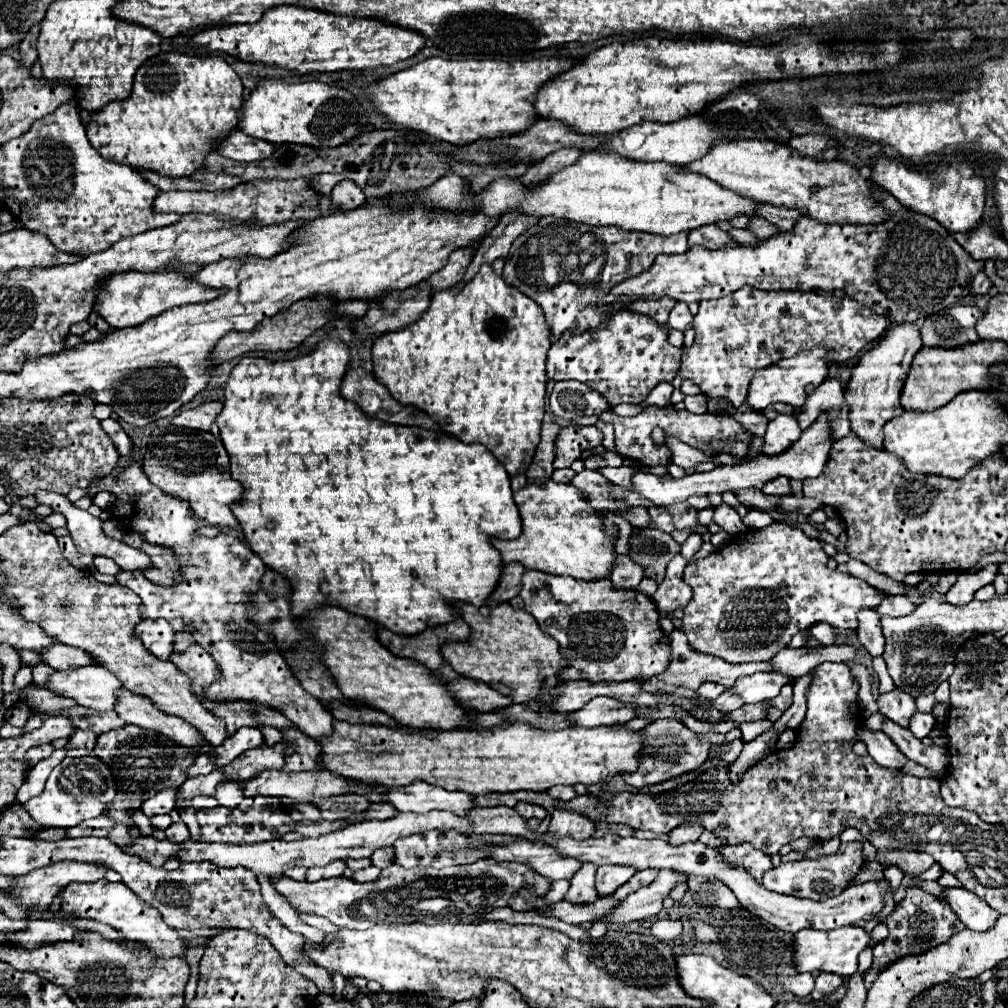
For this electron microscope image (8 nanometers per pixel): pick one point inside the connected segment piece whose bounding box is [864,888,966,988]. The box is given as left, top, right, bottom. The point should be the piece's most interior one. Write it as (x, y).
(919, 923)

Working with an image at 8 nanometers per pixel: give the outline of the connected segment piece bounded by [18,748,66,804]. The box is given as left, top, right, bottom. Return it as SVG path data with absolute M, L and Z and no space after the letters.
M60 748L60 750L54 750L54 754L48 756L46 760L40 760L36 766L32 766L32 770L30 770L28 776L26 776L26 782L24 782L24 784L20 786L20 790L18 790L18 802L24 804L24 802L28 802L30 798L40 796L42 790L44 790L44 784L46 784L46 780L48 780L48 776L50 776L50 772L52 772L54 766L58 766L64 758L66 758L66 752L64 752L64 748Z

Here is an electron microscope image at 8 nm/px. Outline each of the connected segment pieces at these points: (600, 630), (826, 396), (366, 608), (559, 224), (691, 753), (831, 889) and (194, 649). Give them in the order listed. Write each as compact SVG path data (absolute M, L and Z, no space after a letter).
M528 570L520 596L524 610L536 618L546 634L558 640L560 652L570 660L570 666L560 672L562 680L624 682L652 678L668 668L670 642L658 626L656 604L638 590L616 590L610 578L584 582Z
M824 380L820 386L814 386L810 388L810 394L808 394L808 402L800 408L796 420L800 424L802 430L806 430L810 424L814 424L818 420L820 414L826 414L828 420L830 420L830 438L836 442L836 440L842 440L846 438L851 432L850 421L848 417L848 407L844 404L844 388L838 380Z
M322 340L310 356L302 356L288 362L270 362L266 358L242 358L240 364L234 366L228 384L224 388L224 410L216 418L220 428L222 444L230 456L230 472L242 488L242 502L234 502L232 512L242 528L244 540L250 548L264 560L264 564L282 574L292 584L292 618L306 618L314 608L320 606L338 606L356 616L370 618L380 626L392 630L394 634L414 636L426 630L426 626L448 624L460 616L456 608L458 602L476 604L478 608L486 608L488 596L498 586L502 574L502 558L496 548L490 546L492 538L514 540L522 534L522 520L518 506L512 498L510 476L504 466L482 446L482 444L462 444L458 438L450 438L444 432L424 430L416 426L392 426L378 422L376 418L368 418L360 406L340 396L340 382L348 368L348 348L342 342Z
M544 216L544 218L540 218L540 222L536 226L528 228L524 234L520 234L516 238L516 242L512 244L512 250L506 258L502 278L506 284L518 288L522 294L530 296L534 302L538 302L542 306L546 320L552 326L552 336L558 338L566 330L582 334L582 332L598 326L612 312L622 310L626 306L624 302L620 302L612 308L602 308L602 306L596 306L596 300L604 298L604 294L608 294L608 290L612 290L618 282L638 276L644 270L648 270L648 266L652 266L652 262L658 254L684 254L686 250L688 250L686 232L680 232L676 236L656 236L656 234L652 236L646 232L628 232L628 230L622 230L616 226L596 228L596 226L588 226L588 224L560 220L554 216Z
M670 718L656 720L656 722L648 724L642 732L644 732L644 750L640 754L642 764L634 774L622 776L626 780L626 784L630 784L636 790L670 780L674 776L682 776L686 772L694 772L708 758L710 744L706 740L702 740L700 736L696 736L692 730L688 730L680 720L670 720Z
M848 842L848 844L840 844L838 852L832 856L820 856L812 860L804 858L798 862L782 862L778 868L772 868L764 874L764 886L778 894L822 902L822 900L842 894L848 888L848 884L854 880L862 864L864 864L862 842Z
M192 644L184 652L174 650L174 654L168 660L190 678L192 690L196 694L202 694L202 690L206 690L206 686L212 680L216 680L216 664L200 644Z

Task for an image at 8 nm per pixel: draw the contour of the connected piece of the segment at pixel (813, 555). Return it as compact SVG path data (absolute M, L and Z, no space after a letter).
M774 522L762 530L738 534L704 560L688 564L684 570L684 582L692 588L692 600L684 608L682 630L688 636L690 648L734 664L762 662L786 648L794 634L804 632L818 622L826 622L834 628L854 630L858 624L858 610L876 608L884 594L860 578L824 566L828 556L822 554L820 546L822 544L818 540L808 538L802 530Z

